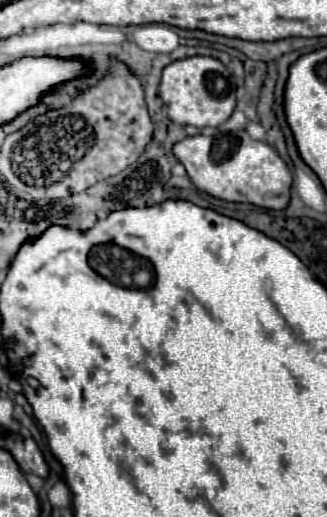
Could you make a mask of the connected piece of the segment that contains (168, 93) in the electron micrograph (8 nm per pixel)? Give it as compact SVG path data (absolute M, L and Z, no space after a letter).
M187 57L173 61L163 69L159 97L167 107L169 119L179 125L193 127L219 127L235 109L235 89L229 83L229 71L213 57Z

